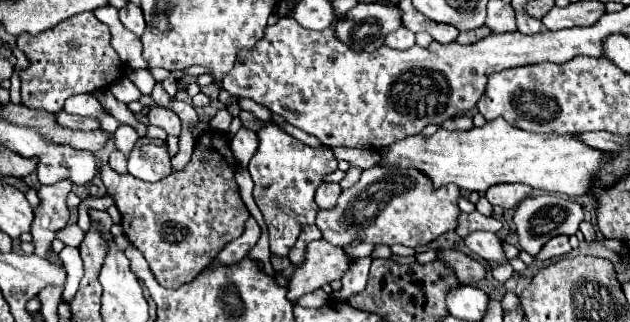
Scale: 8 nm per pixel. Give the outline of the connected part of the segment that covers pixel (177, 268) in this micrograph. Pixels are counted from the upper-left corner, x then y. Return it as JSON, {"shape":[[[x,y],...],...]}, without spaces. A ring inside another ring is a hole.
{"shape":[[[213,129],[199,135],[185,169],[173,171],[157,183],[145,183],[131,173],[117,173],[109,163],[101,165],[99,175],[123,217],[125,237],[143,253],[163,287],[177,289],[191,283],[227,243],[243,233],[251,213],[241,199],[235,169],[237,161],[229,147],[229,135]]]}

